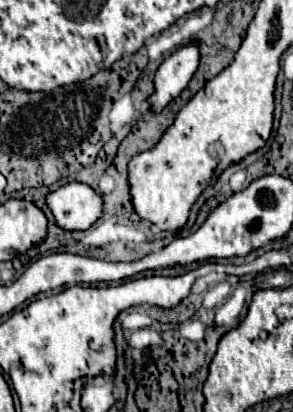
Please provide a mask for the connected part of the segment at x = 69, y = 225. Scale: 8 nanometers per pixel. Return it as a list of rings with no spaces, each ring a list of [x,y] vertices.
[[[73,181],[47,195],[57,225],[69,231],[87,231],[103,215],[103,197],[89,185]]]

